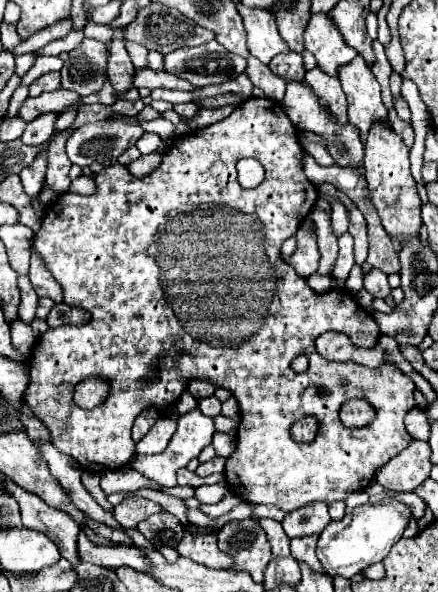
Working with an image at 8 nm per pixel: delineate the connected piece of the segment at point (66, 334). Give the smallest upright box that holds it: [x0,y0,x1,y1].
[26,97,416,511]

